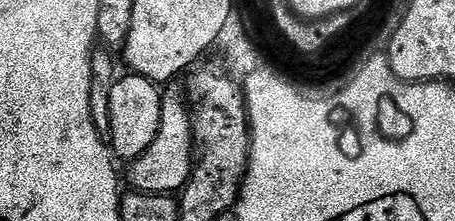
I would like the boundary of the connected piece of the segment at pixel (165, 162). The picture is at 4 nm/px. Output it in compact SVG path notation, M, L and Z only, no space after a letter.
M178 86L167 87L162 92L160 134L156 134L152 146L148 146L148 150L144 150L144 154L140 154L140 158L129 161L129 187L135 192L178 194L190 180L190 171L194 169L196 159L192 112L184 99L183 89L174 87Z

